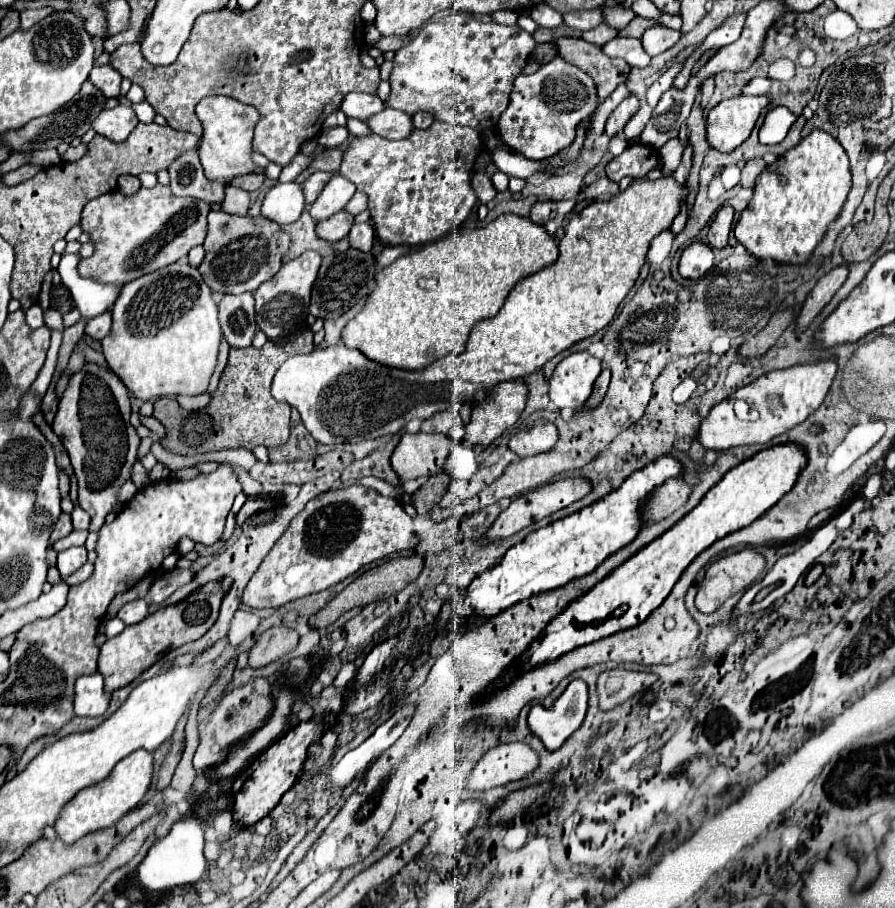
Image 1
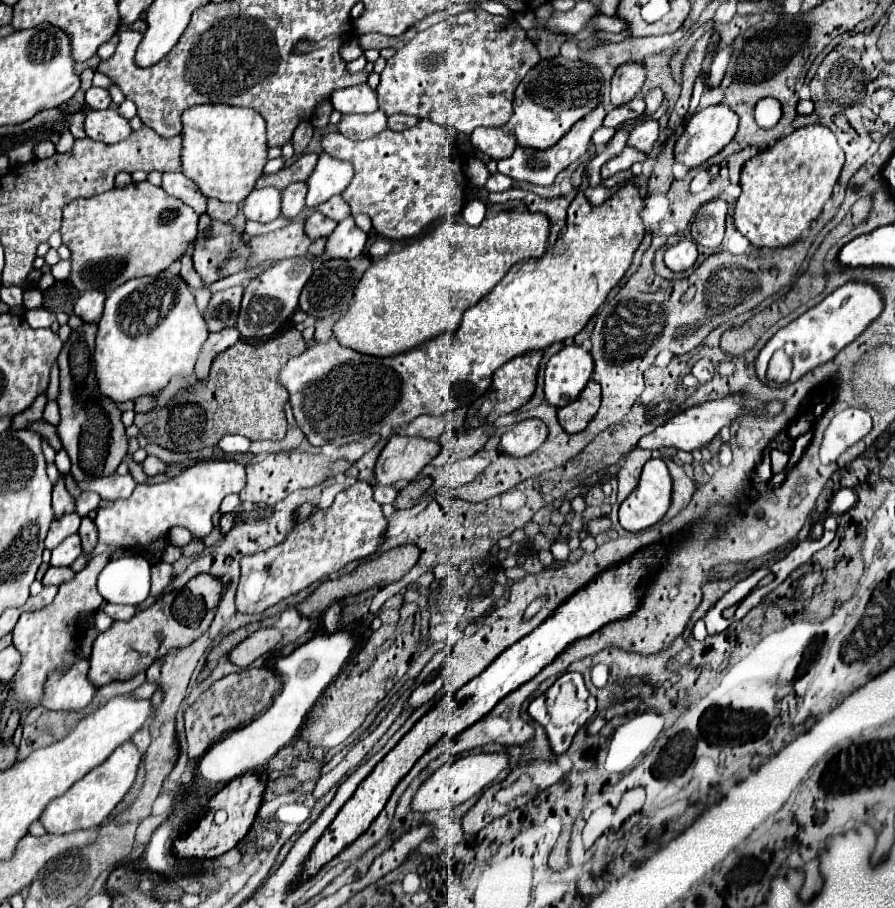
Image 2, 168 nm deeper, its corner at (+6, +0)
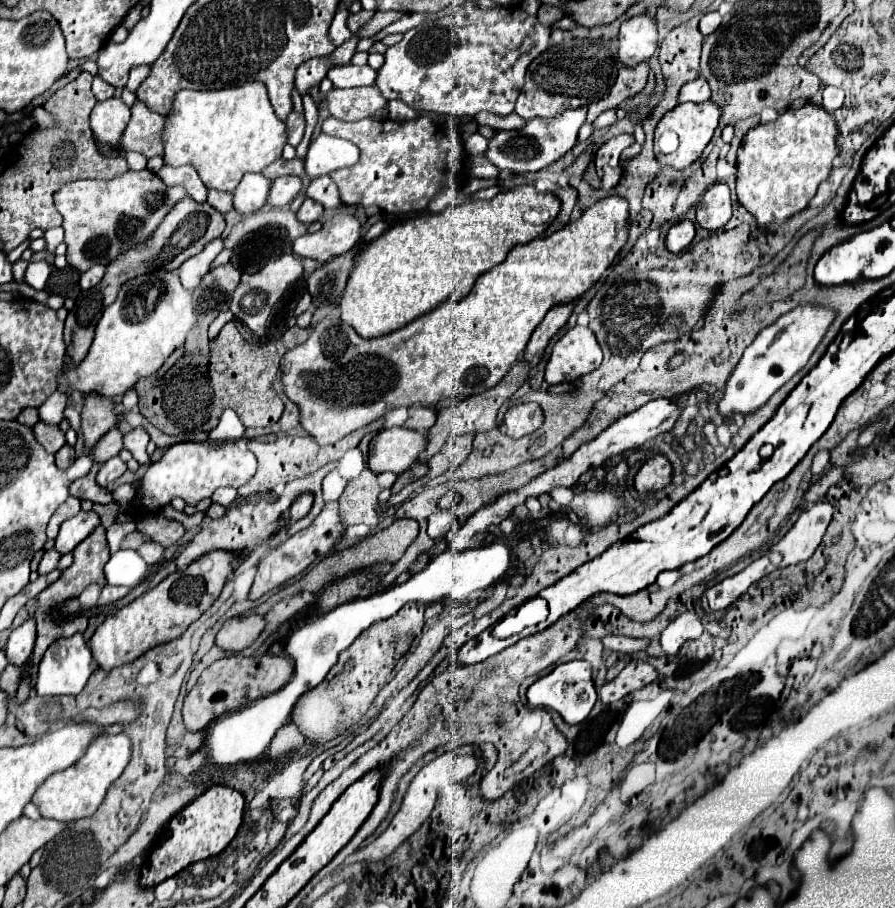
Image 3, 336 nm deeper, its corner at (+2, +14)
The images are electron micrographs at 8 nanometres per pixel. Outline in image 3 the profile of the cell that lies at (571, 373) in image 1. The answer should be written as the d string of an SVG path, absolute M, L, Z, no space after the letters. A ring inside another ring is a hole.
M575 326L555 342L545 368L545 382L573 382L595 370L601 360L603 352L595 334L587 326Z

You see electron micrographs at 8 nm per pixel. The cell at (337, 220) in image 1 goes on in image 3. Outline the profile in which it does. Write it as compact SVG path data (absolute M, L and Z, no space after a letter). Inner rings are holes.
M305 198L305 202L301 204L301 208L299 208L299 212L297 212L297 218L303 222L303 224L311 224L311 222L315 222L315 220L321 220L325 216L325 208L323 208L323 204L319 204L319 202L315 202L315 200L309 200L309 198Z

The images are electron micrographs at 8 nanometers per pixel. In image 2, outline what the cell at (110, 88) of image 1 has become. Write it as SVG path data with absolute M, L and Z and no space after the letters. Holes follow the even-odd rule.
M91 86L91 88L85 92L85 102L87 102L87 106L93 108L93 110L105 110L105 108L109 108L109 104L111 104L111 96L109 96L107 88L95 88L95 86Z

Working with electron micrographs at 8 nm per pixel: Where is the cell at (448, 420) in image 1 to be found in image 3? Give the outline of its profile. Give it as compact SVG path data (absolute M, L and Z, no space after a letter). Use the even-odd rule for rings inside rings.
M411 406L411 408L409 408L409 418L407 418L405 426L411 428L411 430L417 430L417 432L427 432L435 422L437 422L437 412L435 412L435 408Z

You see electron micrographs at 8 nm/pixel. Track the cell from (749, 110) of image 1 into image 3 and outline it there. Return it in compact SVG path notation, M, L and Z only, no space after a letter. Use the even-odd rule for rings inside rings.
M707 100L703 104L677 104L671 112L667 112L663 116L663 120L659 122L657 130L655 130L655 154L659 164L667 166L671 164L677 170L683 170L687 166L691 166L693 162L699 160L701 152L705 150L705 146L711 142L717 124L721 118L721 108L717 102Z

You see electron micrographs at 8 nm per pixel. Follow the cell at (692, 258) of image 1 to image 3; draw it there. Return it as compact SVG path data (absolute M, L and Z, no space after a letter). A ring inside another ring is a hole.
M681 220L679 224L675 224L669 230L669 234L665 238L665 246L667 246L669 252L679 254L679 252L683 252L683 250L687 250L691 246L693 238L695 238L695 226L693 226L693 222Z

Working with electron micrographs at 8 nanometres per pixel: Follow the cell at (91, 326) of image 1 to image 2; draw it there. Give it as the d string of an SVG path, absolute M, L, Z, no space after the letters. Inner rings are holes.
M89 290L75 302L75 314L83 322L99 322L103 312L103 302L105 302L105 294L97 290Z

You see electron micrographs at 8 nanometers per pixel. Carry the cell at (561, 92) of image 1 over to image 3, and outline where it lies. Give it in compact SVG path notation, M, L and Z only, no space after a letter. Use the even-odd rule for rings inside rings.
M567 40L563 44L551 44L541 56L537 56L525 76L525 86L517 98L515 112L525 118L553 118L569 108L589 106L609 94L617 78L619 60L615 48L607 40Z

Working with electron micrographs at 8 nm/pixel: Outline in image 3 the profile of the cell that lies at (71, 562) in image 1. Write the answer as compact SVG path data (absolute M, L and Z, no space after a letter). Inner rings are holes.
M81 510L77 516L73 516L61 524L59 536L55 538L55 550L59 554L73 552L75 546L79 542L83 542L89 536L89 532L93 532L97 526L99 526L99 516L93 510L91 512Z

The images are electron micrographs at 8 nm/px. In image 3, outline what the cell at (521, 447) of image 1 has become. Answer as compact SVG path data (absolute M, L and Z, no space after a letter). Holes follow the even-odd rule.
M537 402L515 404L505 412L505 432L511 438L523 438L533 434L543 424L543 410Z

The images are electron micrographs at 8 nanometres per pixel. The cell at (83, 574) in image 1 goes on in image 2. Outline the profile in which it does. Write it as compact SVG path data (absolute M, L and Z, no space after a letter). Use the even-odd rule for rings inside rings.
M49 568L47 572L45 572L45 576L43 576L43 586L49 586L49 584L55 584L55 586L59 586L59 584L63 584L63 582L69 582L69 578L73 578L75 576L75 572L71 570L71 568Z

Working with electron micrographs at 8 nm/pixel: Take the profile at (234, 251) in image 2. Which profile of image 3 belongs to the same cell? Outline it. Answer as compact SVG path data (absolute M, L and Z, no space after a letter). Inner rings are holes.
M217 238L213 242L209 242L199 254L195 254L193 258L189 258L187 262L183 262L179 266L179 278L181 278L181 284L187 288L187 290L193 290L201 278L209 272L209 266L211 262L217 258L217 254L225 248L223 244L223 238Z

